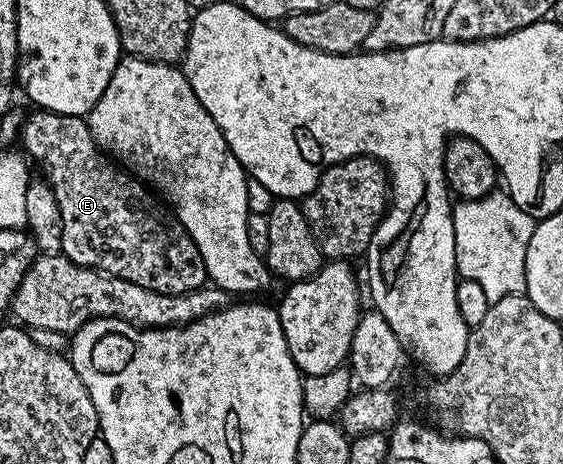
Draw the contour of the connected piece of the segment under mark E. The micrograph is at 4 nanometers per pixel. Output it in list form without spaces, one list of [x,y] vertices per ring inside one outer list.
[[[41,109],[33,113],[35,115],[25,116],[22,125],[21,150],[42,166],[46,174],[43,175],[45,182],[50,184],[56,205],[60,205],[60,217],[64,221],[61,254],[67,255],[81,267],[92,267],[96,271],[113,275],[115,279],[132,281],[144,289],[165,295],[183,295],[207,286],[204,257],[200,257],[196,241],[192,241],[173,210],[167,209],[151,194],[147,184],[104,154],[102,148],[96,145],[89,122],[83,116],[61,115]]]

